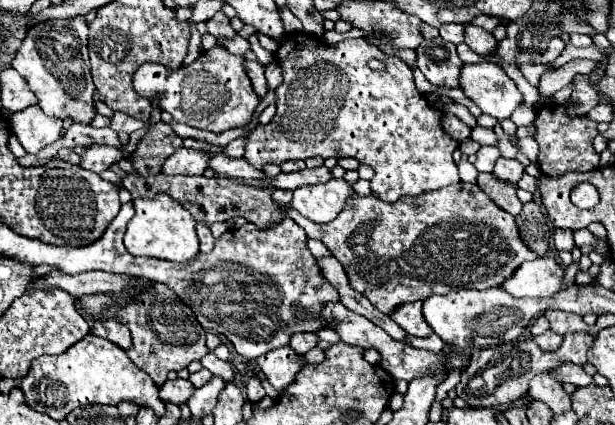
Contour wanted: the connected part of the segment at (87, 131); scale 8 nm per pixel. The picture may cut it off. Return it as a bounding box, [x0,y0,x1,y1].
[18,124,122,167]

